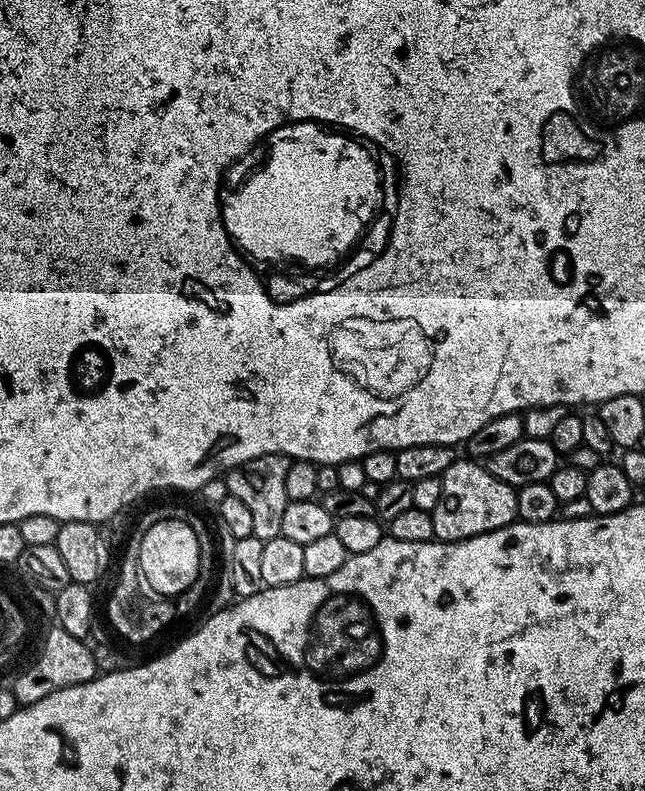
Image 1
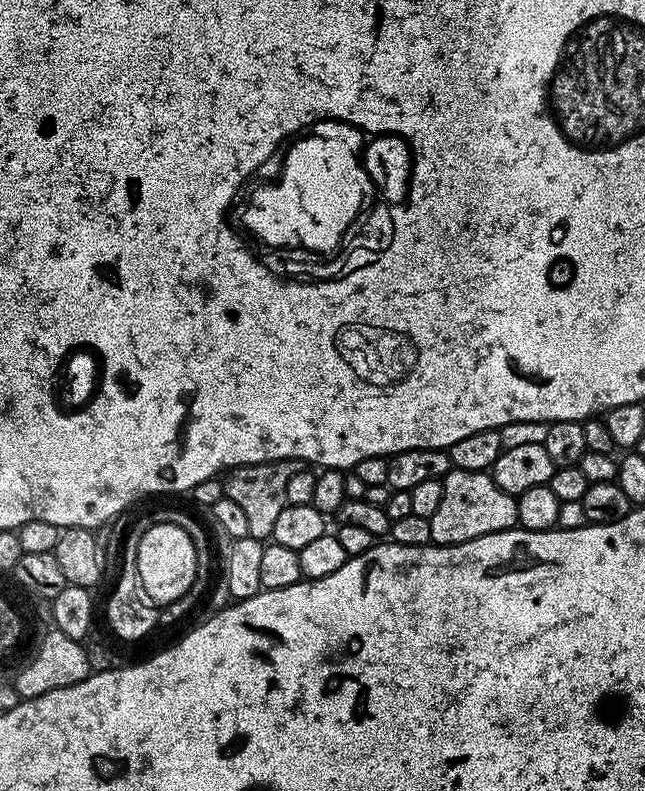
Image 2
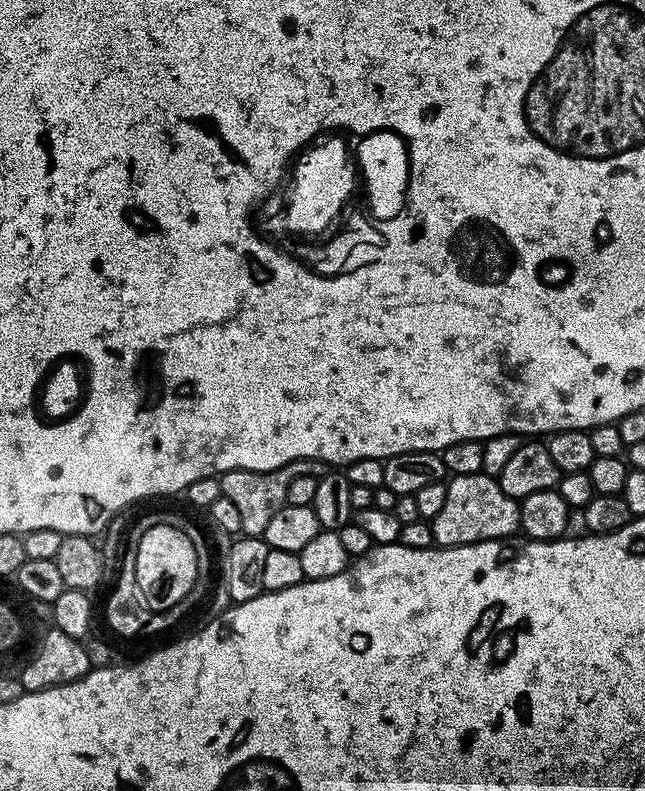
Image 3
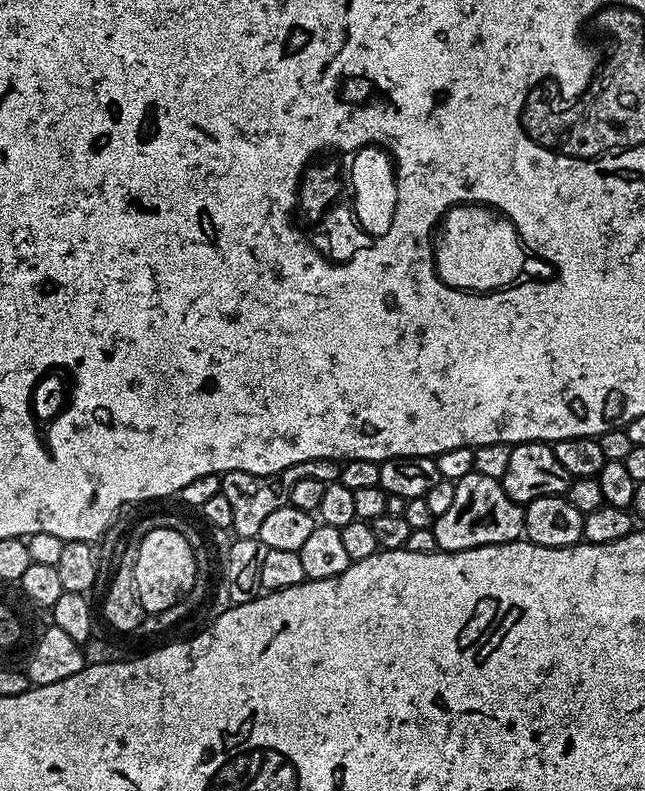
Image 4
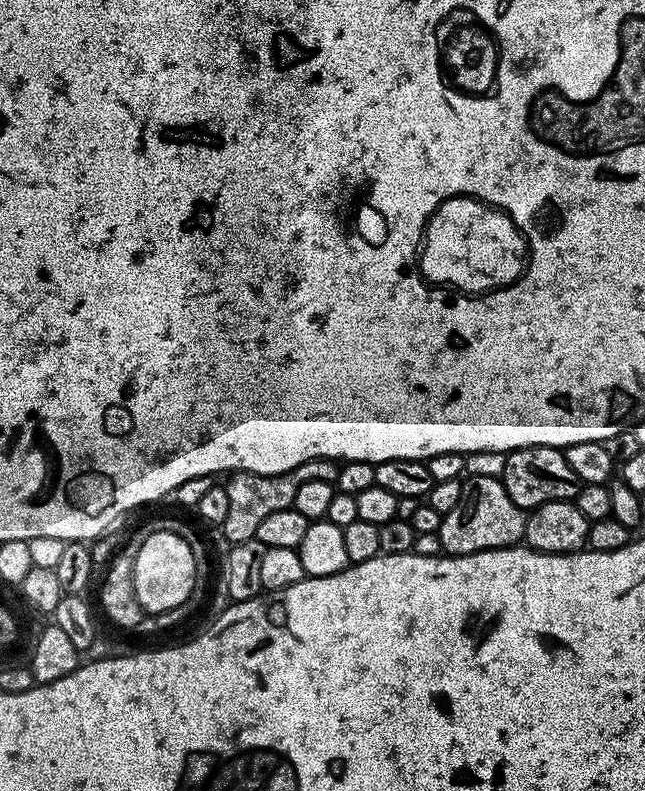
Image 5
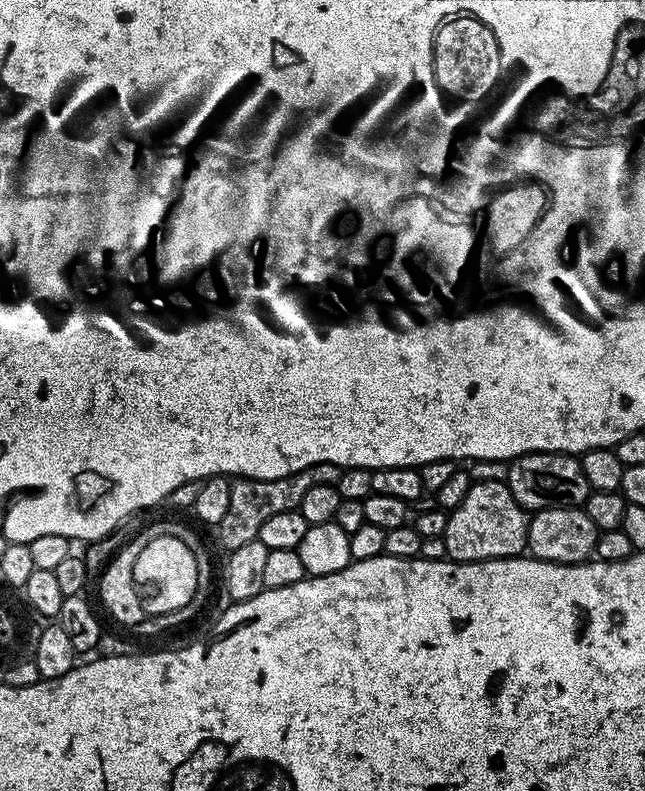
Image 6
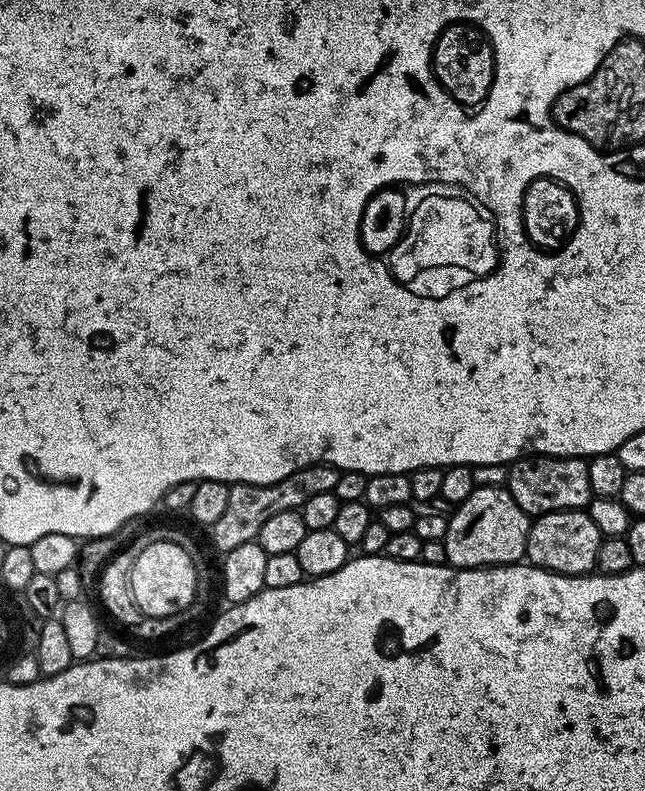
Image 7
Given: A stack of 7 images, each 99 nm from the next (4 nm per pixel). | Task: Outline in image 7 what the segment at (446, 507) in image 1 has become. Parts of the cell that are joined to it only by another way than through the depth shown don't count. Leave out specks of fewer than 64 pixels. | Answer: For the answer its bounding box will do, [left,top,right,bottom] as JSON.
[443,487,530,568]

